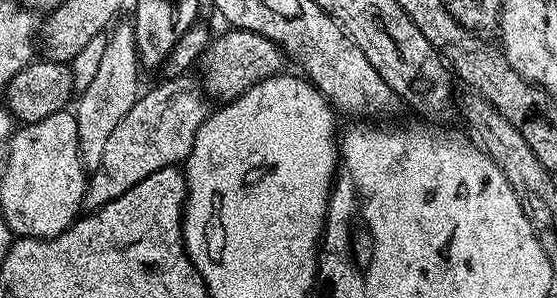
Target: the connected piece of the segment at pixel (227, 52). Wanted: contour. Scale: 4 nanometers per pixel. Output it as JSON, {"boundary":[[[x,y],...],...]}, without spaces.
{"boundary":[[[228,28],[227,33],[223,33],[214,38],[203,52],[197,66],[198,72],[203,72],[202,80],[207,80],[206,88],[211,88],[210,96],[216,97],[219,103],[230,103],[236,97],[240,97],[249,87],[261,83],[270,77],[278,77],[284,72],[283,61],[285,54],[279,46],[274,45],[265,35],[257,35],[248,29]]]}

